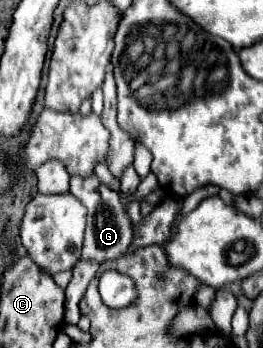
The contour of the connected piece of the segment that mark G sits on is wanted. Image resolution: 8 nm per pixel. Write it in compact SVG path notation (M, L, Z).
M97 175L91 177L71 177L71 189L69 189L85 207L87 207L87 227L85 227L85 241L81 249L81 259L87 261L113 261L121 255L125 255L133 243L133 225L125 211L125 205L121 203L121 197L111 191L105 183L97 179Z

